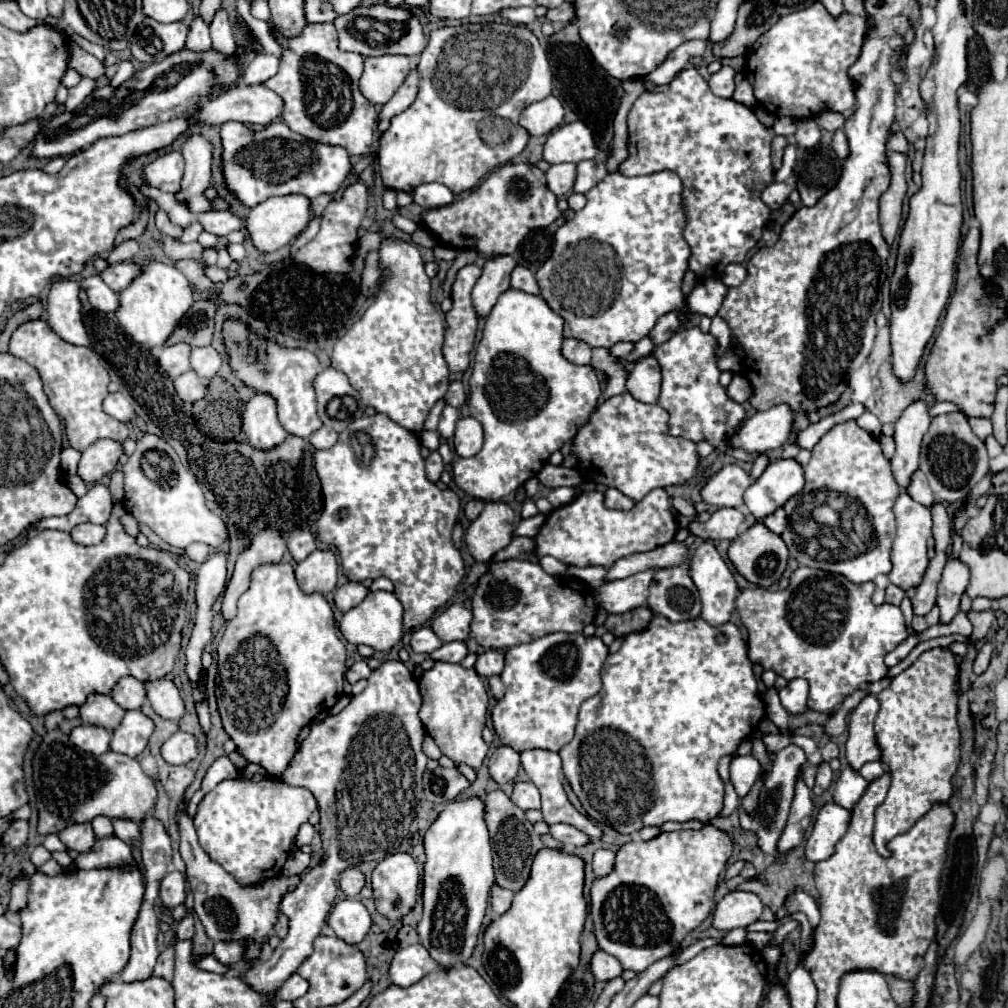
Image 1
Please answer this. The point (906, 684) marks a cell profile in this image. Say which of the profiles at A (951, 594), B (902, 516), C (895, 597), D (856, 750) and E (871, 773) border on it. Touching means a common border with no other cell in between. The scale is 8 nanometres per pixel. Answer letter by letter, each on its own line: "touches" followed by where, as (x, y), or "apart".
A: apart
B: apart
C: apart
D: touches (873, 728)
E: touches (883, 764)

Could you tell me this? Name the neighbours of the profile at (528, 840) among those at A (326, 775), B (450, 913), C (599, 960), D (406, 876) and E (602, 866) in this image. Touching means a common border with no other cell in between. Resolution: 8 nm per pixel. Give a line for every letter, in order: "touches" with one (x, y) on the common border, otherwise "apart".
A: apart
B: touches (489, 841)
C: apart
D: apart
E: apart

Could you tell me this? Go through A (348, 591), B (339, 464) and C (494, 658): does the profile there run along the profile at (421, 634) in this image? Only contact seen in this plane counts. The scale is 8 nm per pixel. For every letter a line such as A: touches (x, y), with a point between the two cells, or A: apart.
A: apart
B: touches (421, 626)
C: apart

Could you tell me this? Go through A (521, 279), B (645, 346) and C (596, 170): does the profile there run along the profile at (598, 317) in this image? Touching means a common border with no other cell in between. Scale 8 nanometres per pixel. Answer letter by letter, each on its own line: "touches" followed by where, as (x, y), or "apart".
A: touches (537, 283)
B: touches (642, 337)
C: touches (595, 184)

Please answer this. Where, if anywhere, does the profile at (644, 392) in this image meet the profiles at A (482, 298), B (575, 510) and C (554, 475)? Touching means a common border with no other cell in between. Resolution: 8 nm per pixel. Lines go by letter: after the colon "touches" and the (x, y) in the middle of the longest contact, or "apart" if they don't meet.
A: apart
B: apart
C: apart

